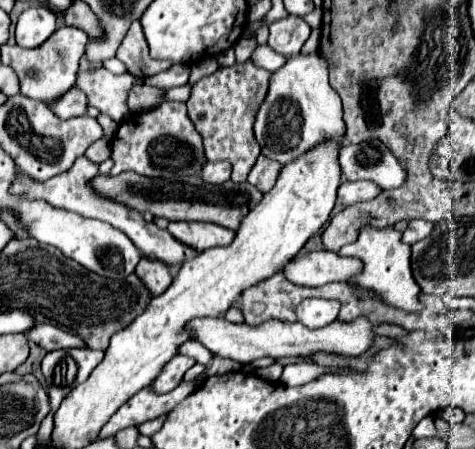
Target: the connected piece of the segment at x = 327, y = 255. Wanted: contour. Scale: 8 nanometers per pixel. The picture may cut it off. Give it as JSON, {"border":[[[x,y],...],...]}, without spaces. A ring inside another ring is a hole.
{"border":[[[311,251],[293,257],[281,273],[295,285],[321,287],[331,281],[347,281],[361,271],[359,259],[345,259],[333,251]]]}

